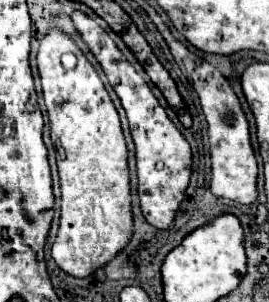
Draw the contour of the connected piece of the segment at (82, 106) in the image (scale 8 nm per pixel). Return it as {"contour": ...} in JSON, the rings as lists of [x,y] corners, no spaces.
{"contour":[[[52,28],[42,38],[38,72],[62,186],[60,230],[52,258],[66,274],[86,278],[118,256],[134,234],[128,148],[102,80],[68,34]]]}

